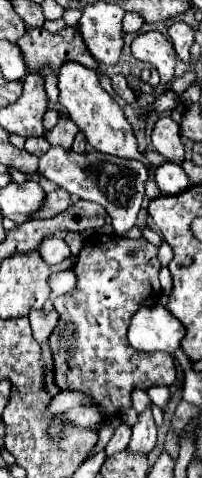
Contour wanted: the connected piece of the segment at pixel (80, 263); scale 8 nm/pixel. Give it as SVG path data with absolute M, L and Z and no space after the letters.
M116 233L90 235L88 239L84 239L82 251L74 261L74 273L78 277L76 289L54 301L54 309L58 311L60 321L48 343L54 355L56 385L60 387L60 391L84 391L92 395L94 399L92 407L98 407L98 411L106 419L114 419L122 415L122 409L130 405L130 393L134 389L146 391L148 387L154 387L154 385L170 387L176 379L174 359L170 353L136 351L126 339L128 319L142 305L156 305L160 301L160 283L158 283L160 261L156 253L158 249L146 239L128 239Z

